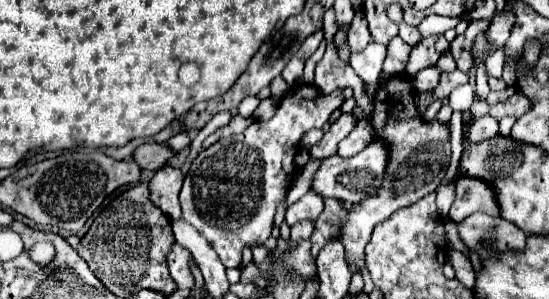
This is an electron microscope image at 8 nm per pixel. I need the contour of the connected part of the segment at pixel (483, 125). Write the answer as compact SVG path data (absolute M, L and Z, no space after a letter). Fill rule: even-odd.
M484 114L480 118L472 118L472 122L466 130L466 138L472 144L476 144L488 136L496 136L496 134L498 134L498 120L492 118L490 114Z

